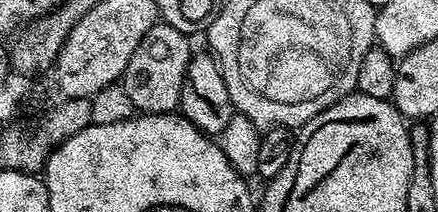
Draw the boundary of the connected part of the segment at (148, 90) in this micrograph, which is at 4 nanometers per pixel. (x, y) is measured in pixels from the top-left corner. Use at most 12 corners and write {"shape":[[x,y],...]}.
{"shape":[[161,21],[120,80],[135,112],[179,110],[192,54]]}

